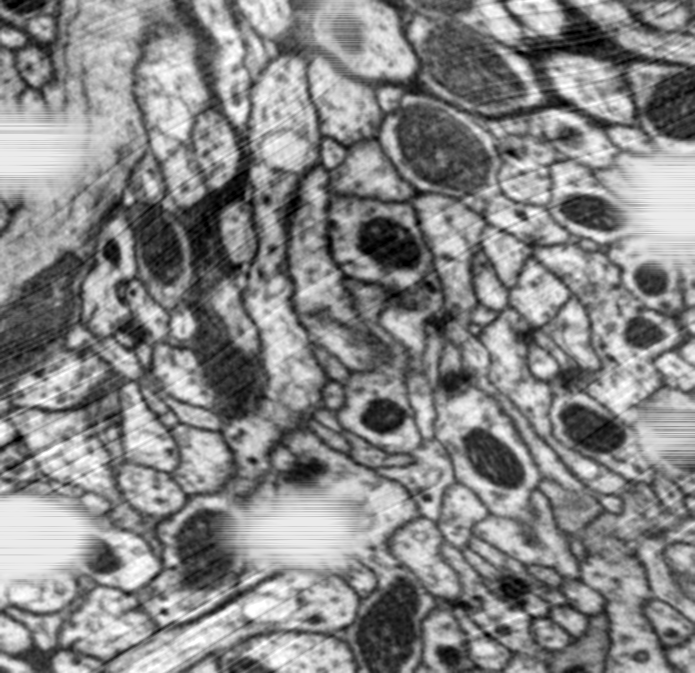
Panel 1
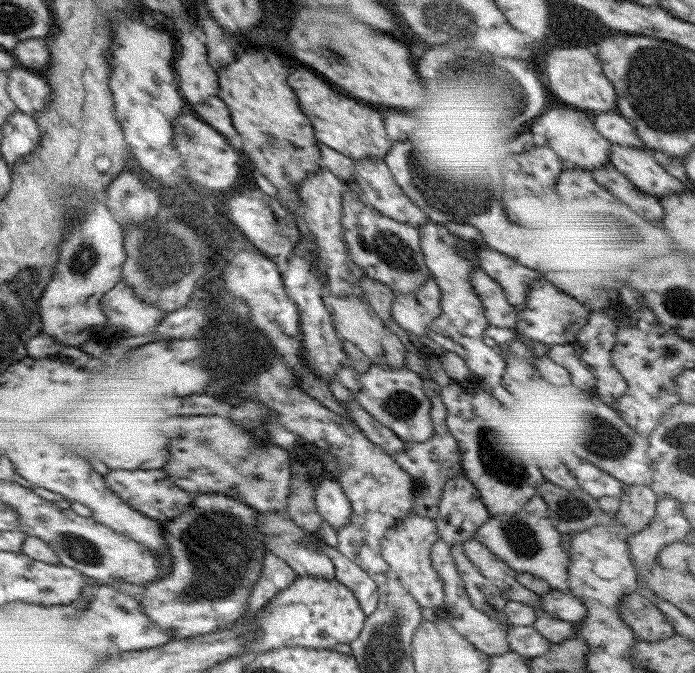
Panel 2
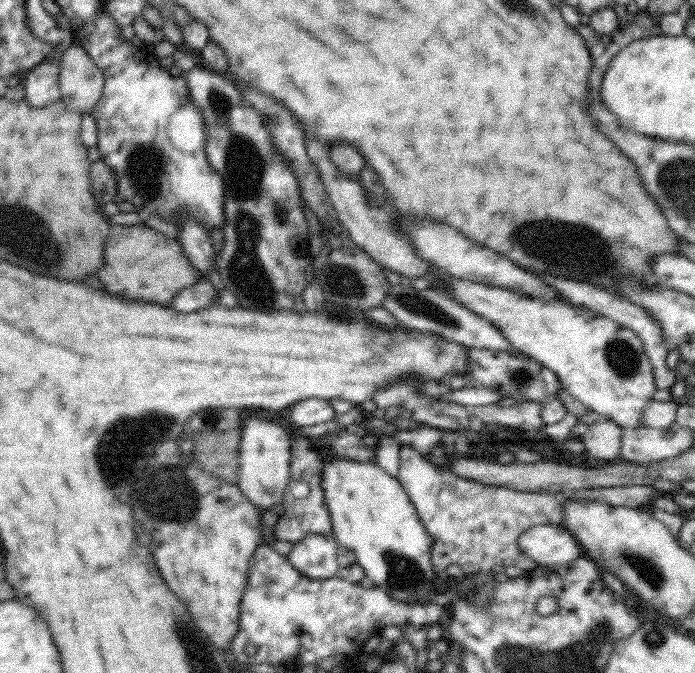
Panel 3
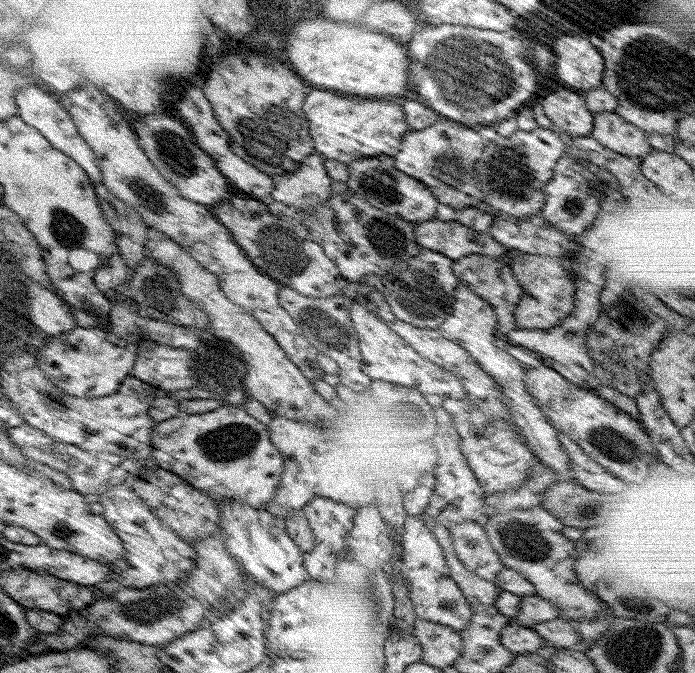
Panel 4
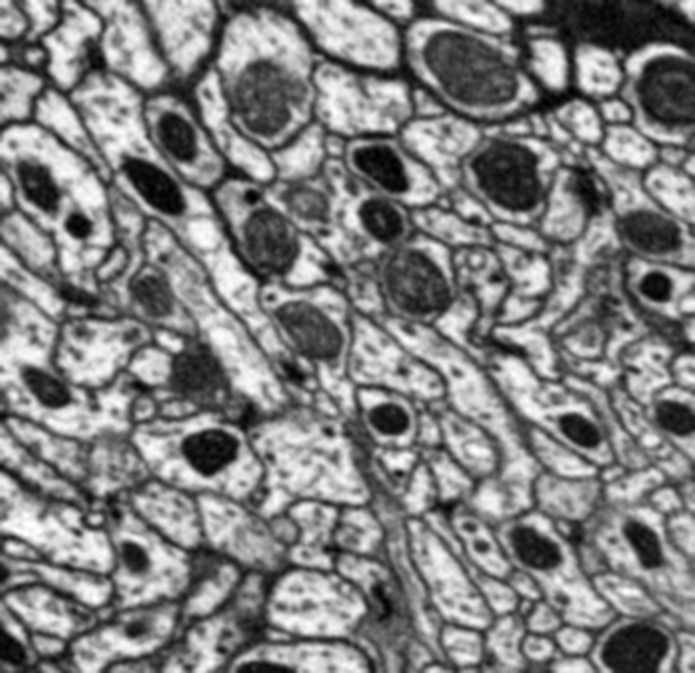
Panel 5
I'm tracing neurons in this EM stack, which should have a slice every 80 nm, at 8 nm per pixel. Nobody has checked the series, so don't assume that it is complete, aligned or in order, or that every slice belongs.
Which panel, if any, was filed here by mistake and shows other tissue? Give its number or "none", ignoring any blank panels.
3

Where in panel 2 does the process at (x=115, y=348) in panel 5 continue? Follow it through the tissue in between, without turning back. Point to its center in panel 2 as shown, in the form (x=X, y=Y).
(x=30, y=392)

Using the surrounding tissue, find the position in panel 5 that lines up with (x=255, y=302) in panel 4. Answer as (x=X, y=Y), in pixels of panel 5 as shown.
(x=240, y=303)

